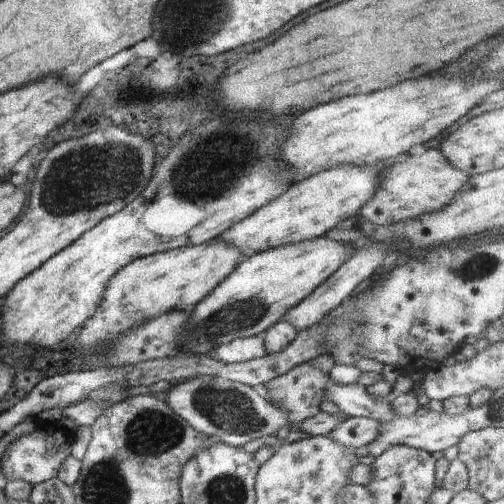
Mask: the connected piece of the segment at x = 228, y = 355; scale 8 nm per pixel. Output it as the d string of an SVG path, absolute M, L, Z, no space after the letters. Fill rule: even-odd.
M262 334L249 338L238 338L226 342L226 344L220 344L213 351L213 355L221 362L236 364L262 358L266 354L268 354L268 350L264 346L264 336Z

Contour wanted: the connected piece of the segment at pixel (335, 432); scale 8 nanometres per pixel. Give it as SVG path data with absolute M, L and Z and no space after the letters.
M350 417L330 432L329 438L346 448L360 448L372 444L378 438L380 422L369 417Z

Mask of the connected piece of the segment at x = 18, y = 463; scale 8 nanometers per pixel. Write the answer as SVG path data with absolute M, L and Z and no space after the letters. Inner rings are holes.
M58 421L54 423L54 428L48 426L44 430L44 428L36 427L30 434L24 434L24 436L16 438L14 442L7 446L8 448L1 457L1 471L6 476L6 480L24 480L34 487L40 482L51 480L57 476L60 465L71 454L70 446L74 437L66 428L62 430Z

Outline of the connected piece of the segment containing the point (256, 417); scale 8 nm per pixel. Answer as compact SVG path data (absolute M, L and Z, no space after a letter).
M201 376L176 383L165 402L193 430L228 446L240 447L258 438L274 436L276 430L288 424L286 412L266 401L259 388L218 377Z

